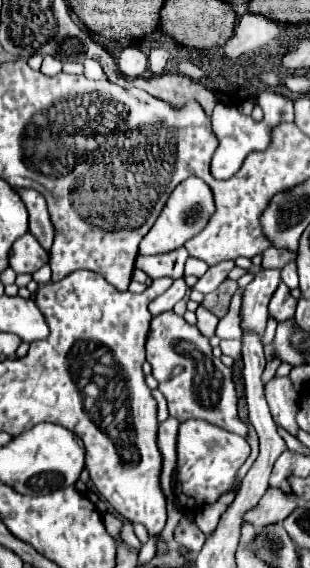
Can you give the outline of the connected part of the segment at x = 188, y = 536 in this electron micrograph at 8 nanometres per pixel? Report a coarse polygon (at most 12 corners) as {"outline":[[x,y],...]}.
{"outline":[[181,518],[175,542],[195,552],[205,544],[203,532]]}

